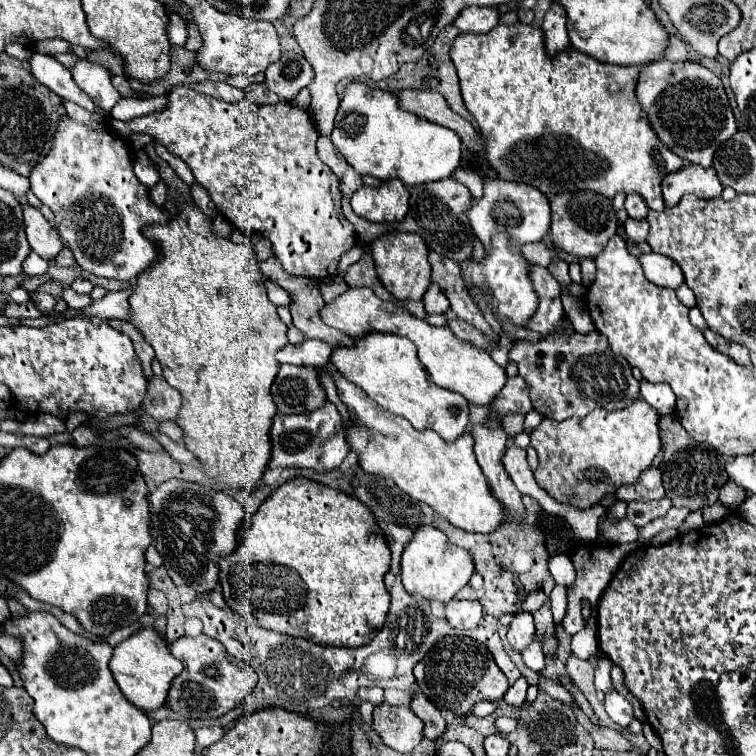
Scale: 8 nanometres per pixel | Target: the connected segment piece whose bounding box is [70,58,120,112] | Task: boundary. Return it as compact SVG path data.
M80 58L72 68L70 74L74 82L106 112L112 110L112 106L118 102L120 94L112 86L112 72L100 64L90 62L88 58Z

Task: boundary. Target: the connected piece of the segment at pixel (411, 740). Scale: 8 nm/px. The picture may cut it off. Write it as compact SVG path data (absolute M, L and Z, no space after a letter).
M384 702L374 708L372 728L388 748L404 750L404 744L420 744L424 724L410 708Z

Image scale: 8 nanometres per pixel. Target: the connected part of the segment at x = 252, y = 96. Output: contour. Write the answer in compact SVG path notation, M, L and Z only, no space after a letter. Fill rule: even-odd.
M250 84L244 92L246 92L248 100L252 100L254 104L276 104L276 102L280 102L280 98L274 92L270 92L264 84Z

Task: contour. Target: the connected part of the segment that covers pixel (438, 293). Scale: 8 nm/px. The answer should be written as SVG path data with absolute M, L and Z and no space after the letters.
M436 282L430 284L430 288L426 290L422 302L424 302L424 310L426 310L428 314L444 314L444 312L450 308L448 298L444 296L444 292L440 290L440 286L438 286Z

